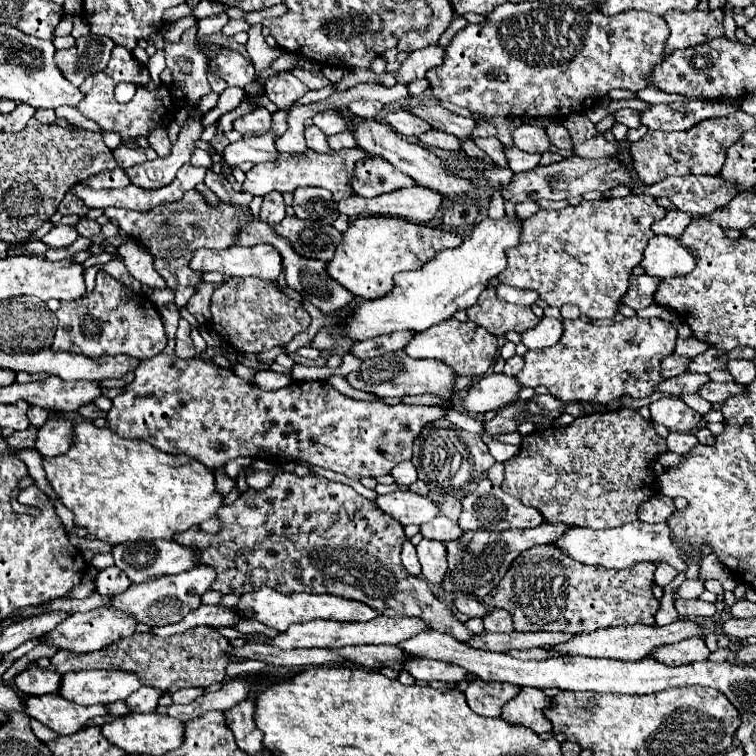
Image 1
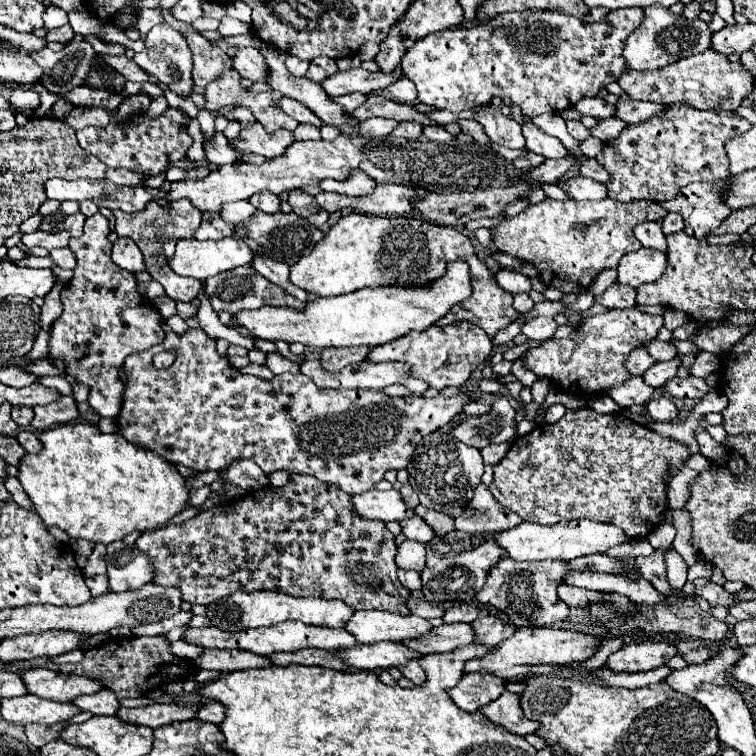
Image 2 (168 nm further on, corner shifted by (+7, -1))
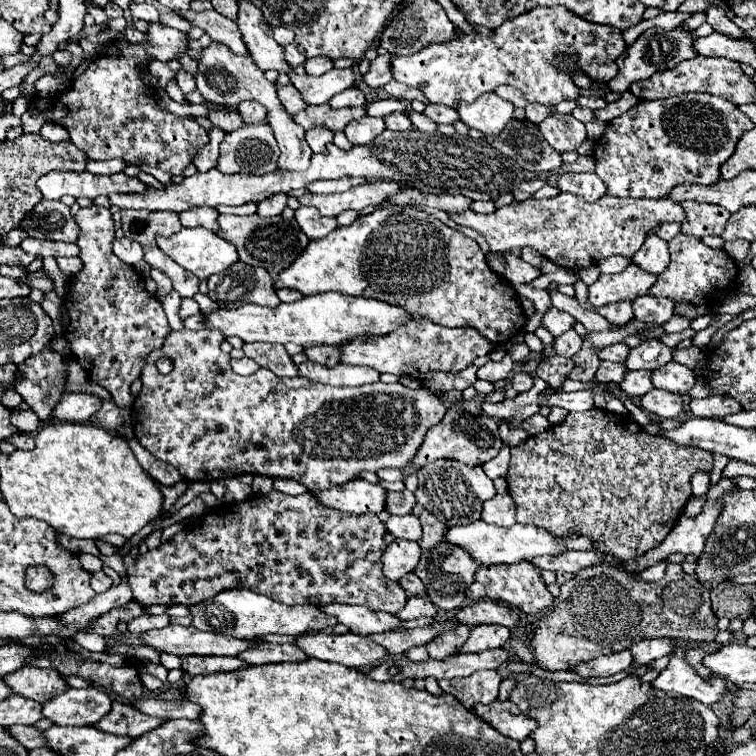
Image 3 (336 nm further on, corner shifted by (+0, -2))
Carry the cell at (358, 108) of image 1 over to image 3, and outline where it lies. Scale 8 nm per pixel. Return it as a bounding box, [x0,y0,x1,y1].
[329,87,365,109]

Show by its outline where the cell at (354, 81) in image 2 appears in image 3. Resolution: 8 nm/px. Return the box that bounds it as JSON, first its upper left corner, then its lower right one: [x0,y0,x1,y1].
[287,69,355,105]

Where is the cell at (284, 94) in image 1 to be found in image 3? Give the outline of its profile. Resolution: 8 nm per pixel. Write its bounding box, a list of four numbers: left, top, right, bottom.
[179,9,247,55]

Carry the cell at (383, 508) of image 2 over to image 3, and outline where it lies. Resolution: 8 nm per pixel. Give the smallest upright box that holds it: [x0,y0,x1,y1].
[309,479,385,513]

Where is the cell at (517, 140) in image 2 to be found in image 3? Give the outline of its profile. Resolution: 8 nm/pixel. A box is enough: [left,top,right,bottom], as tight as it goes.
[455,93,513,135]

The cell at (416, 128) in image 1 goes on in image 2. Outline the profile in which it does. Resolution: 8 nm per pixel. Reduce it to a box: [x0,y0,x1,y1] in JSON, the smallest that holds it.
[360,118,400,136]

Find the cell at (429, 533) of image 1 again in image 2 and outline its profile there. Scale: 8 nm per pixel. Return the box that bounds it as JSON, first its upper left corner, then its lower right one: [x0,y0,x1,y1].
[400,516,436,544]

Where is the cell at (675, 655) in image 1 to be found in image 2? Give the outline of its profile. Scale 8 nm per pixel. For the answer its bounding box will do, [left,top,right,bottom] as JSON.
[608,642,678,672]

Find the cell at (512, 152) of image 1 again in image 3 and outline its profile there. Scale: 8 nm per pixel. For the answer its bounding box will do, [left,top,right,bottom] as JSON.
[425,103,459,123]

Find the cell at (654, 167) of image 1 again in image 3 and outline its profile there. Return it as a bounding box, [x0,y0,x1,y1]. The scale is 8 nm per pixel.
[595,93,753,199]

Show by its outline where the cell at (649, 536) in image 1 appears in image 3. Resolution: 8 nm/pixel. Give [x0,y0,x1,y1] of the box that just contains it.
[445,521,567,565]

